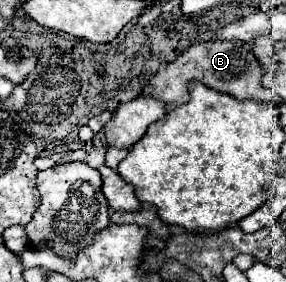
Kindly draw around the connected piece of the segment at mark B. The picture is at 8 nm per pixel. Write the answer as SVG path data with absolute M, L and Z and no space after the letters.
M207 41L199 45L191 45L187 51L183 51L173 63L163 65L159 73L151 79L151 95L159 97L171 107L177 107L185 101L189 101L189 83L201 81L203 85L233 95L239 101L245 99L261 99L261 87L263 87L263 69L257 61L257 57L251 51L249 43L241 41Z

